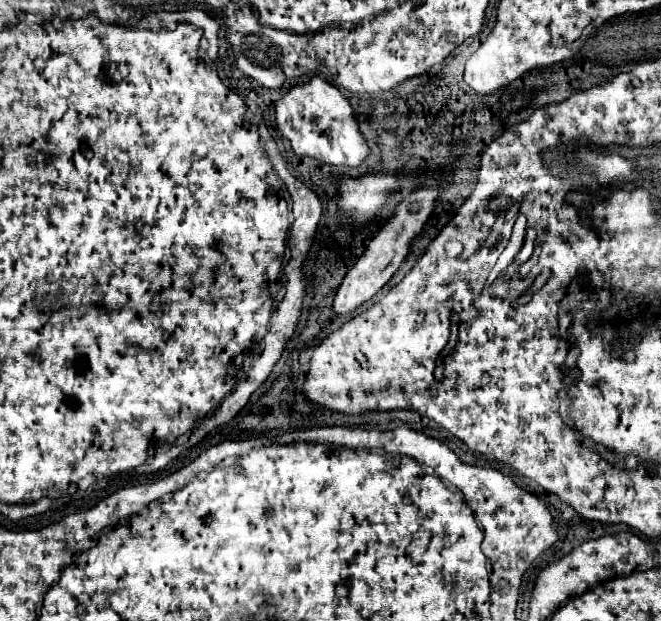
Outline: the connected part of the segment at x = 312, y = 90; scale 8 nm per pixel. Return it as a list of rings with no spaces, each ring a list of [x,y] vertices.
[[[319,76],[311,78],[307,84],[297,84],[289,88],[283,98],[275,102],[275,118],[277,128],[291,142],[295,154],[299,156],[307,154],[325,164],[357,168],[369,152],[367,142],[357,128],[357,120],[349,100],[335,86],[321,80]]]

